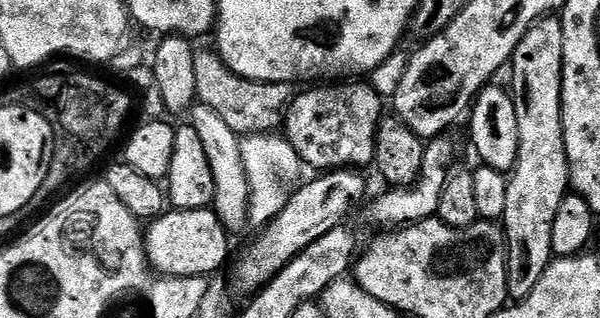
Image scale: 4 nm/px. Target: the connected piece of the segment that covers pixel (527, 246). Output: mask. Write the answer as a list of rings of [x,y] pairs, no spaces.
[[[558,16],[544,17],[517,43],[517,51],[511,56],[511,84],[509,92],[515,100],[517,111],[517,163],[507,178],[509,191],[502,219],[503,233],[507,236],[507,295],[512,302],[523,301],[537,287],[541,275],[545,275],[553,260],[553,219],[563,198],[568,196],[571,184],[569,159],[563,138],[563,48],[565,35]]]

